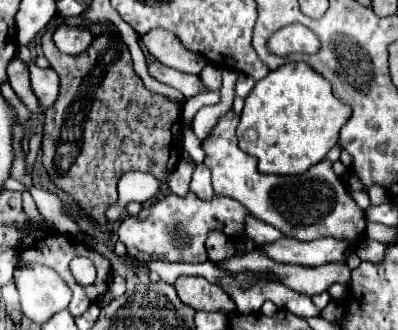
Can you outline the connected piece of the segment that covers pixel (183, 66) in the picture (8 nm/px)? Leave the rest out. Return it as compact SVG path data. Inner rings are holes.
M151 29L149 33L141 35L141 43L163 65L173 67L173 69L183 71L183 73L195 73L197 75L207 65L207 59L203 55L187 51L179 43L179 39L167 29Z

